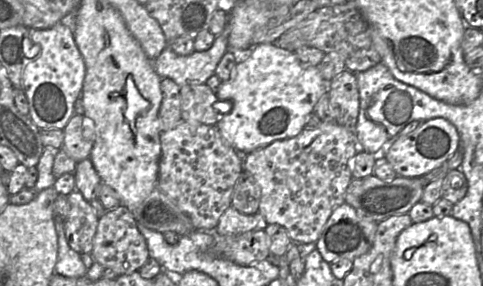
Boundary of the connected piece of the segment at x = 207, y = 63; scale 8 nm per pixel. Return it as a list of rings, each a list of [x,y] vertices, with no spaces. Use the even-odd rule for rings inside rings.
[[[226,26],[223,33],[215,38],[210,49],[202,52],[194,51],[186,56],[178,55],[167,46],[156,59],[152,60],[154,69],[161,78],[170,78],[179,87],[189,84],[204,84],[212,75],[215,75],[218,63],[228,51],[228,36],[229,29]]]

